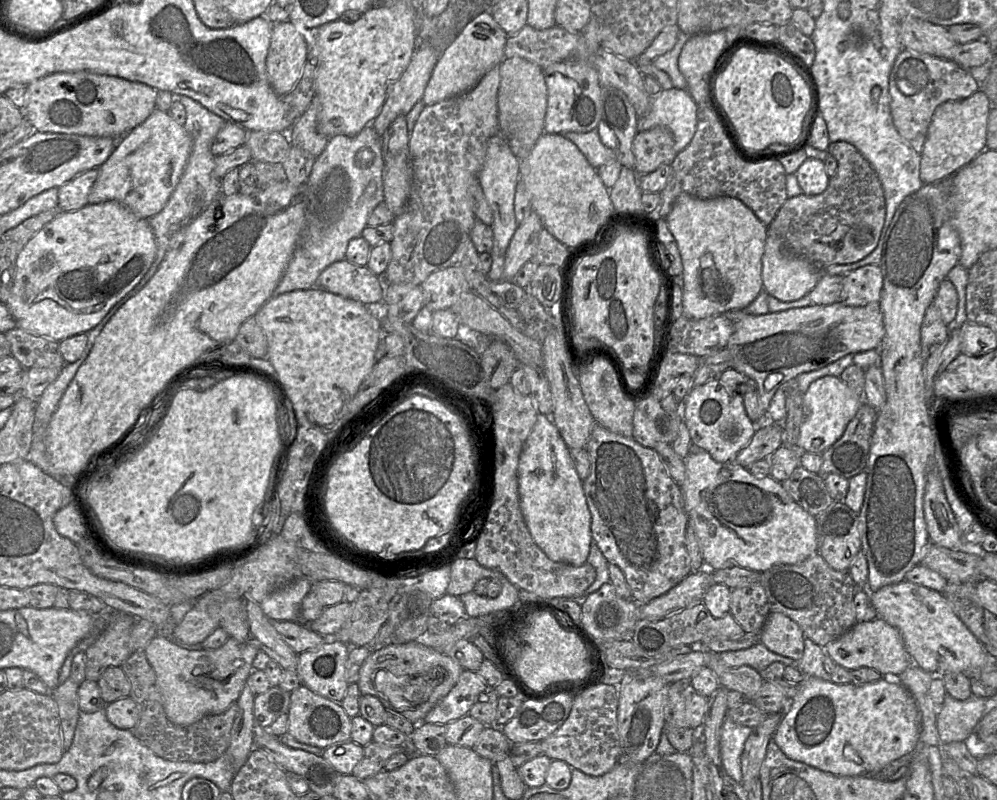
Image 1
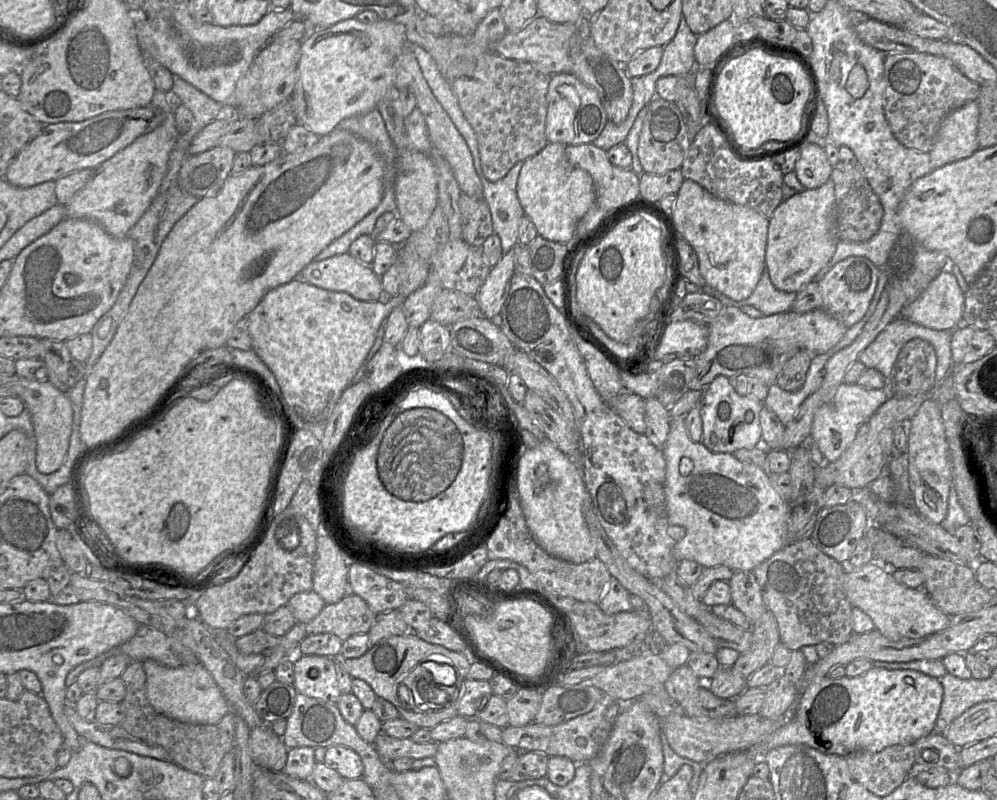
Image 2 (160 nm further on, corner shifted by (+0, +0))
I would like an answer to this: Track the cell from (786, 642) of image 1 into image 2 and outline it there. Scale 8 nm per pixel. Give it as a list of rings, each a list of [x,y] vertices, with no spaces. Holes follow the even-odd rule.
[[[873,667],[853,678],[846,675],[838,679],[829,679],[826,676],[816,678],[804,690],[794,718],[747,750],[755,754],[757,764],[765,759],[769,751],[786,745],[803,744],[825,754],[847,757],[862,751],[879,752],[897,744],[914,744],[935,731],[943,694],[939,679],[909,669]]]

